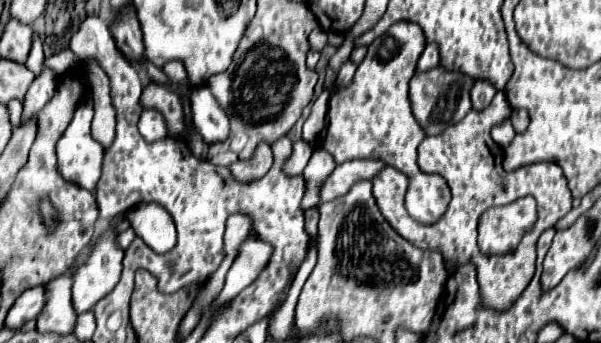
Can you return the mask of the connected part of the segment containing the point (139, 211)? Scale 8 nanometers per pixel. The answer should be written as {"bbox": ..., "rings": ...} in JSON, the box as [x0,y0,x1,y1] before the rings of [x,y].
{"bbox":[125,204,175,254],"rings":[[[137,204],[125,218],[135,230],[135,236],[157,254],[165,254],[175,246],[175,224],[159,204]]]}

